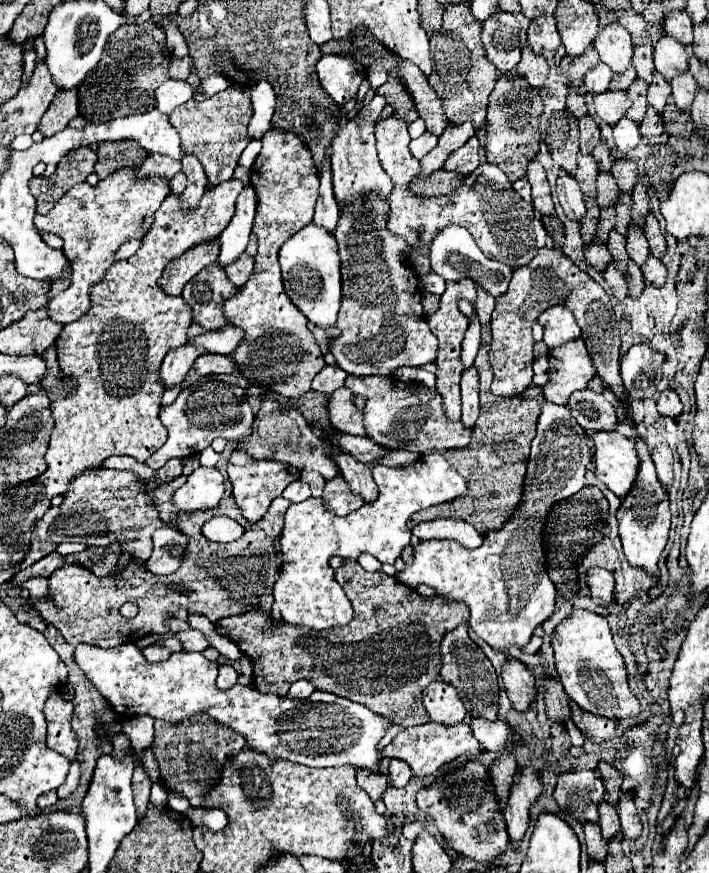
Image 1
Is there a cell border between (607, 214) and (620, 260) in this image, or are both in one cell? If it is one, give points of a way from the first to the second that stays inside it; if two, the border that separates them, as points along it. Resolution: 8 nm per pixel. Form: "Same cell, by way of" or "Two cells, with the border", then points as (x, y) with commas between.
Two cells, with the border (606, 244), (609, 234), (613, 230), (615, 230)

